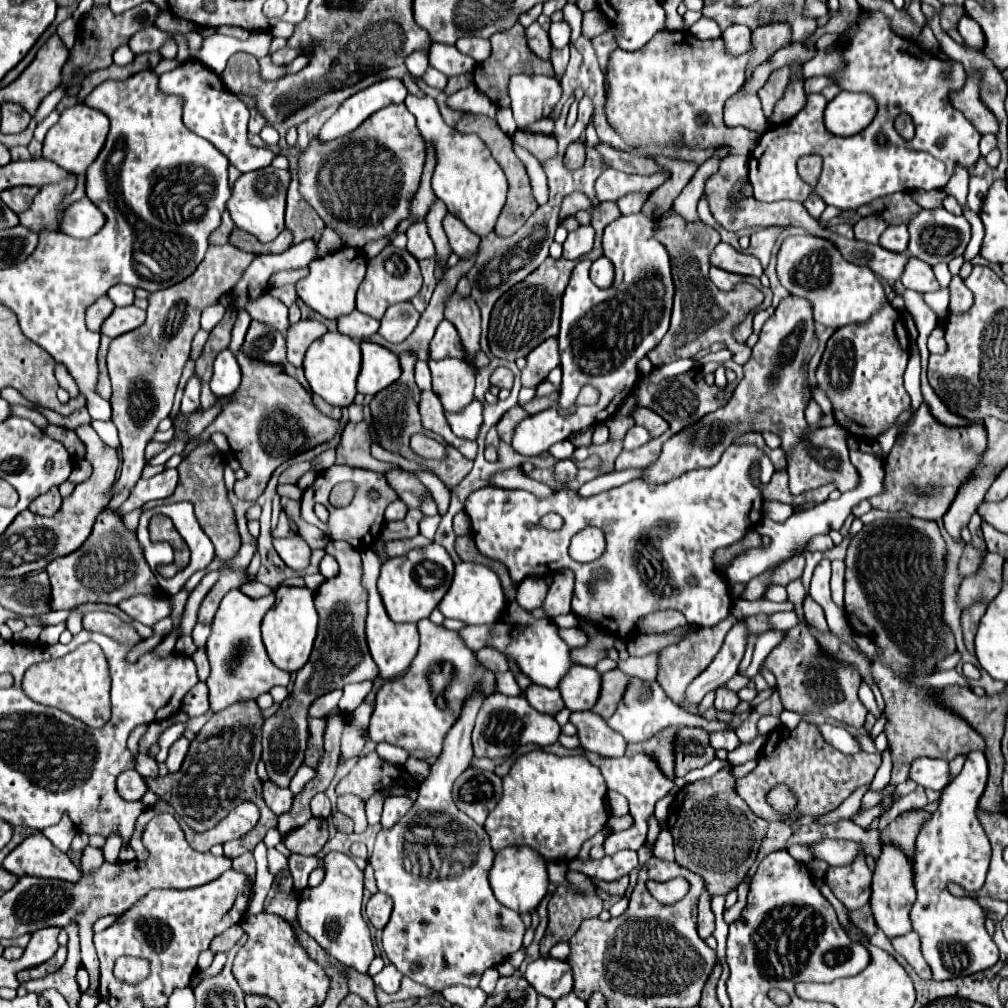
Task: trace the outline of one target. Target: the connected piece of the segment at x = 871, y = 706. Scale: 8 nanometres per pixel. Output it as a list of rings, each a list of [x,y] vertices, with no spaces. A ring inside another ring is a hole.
[[[862,681],[862,683],[860,683],[860,701],[868,707],[868,711],[870,711],[870,713],[874,713],[876,717],[880,717],[878,707],[876,707],[876,701],[874,701],[874,695],[872,695],[872,689],[870,689],[870,685],[868,685],[866,681]]]

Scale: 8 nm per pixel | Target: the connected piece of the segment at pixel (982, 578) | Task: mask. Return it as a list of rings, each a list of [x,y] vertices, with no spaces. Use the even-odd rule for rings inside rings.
[[[986,553],[982,569],[966,577],[958,589],[958,605],[962,611],[974,603],[990,603],[998,595],[1002,587],[1002,565],[1004,557],[1000,553]]]

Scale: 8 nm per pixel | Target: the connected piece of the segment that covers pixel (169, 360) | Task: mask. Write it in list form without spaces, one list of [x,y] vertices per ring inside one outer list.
[[[230,243],[210,245],[196,273],[176,283],[174,287],[156,291],[148,297],[148,319],[142,327],[112,341],[106,364],[112,386],[112,421],[120,431],[122,443],[122,471],[118,481],[108,491],[108,499],[114,499],[122,489],[132,491],[136,487],[136,481],[140,479],[146,465],[144,447],[156,433],[158,423],[172,411],[176,385],[184,363],[188,361],[192,337],[200,329],[202,309],[228,293],[254,257],[254,253],[246,253]]]

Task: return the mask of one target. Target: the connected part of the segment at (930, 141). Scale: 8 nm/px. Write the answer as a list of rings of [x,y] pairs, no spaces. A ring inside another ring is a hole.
[[[870,11],[870,17],[864,23],[860,23],[858,33],[842,47],[844,47],[846,69],[842,73],[838,73],[838,85],[842,85],[842,89],[846,89],[846,91],[868,93],[876,101],[880,101],[876,119],[858,135],[852,135],[852,137],[832,135],[824,127],[824,109],[826,109],[824,95],[806,95],[806,105],[782,129],[778,129],[778,127],[768,129],[760,137],[756,149],[750,155],[750,165],[748,165],[750,185],[752,185],[754,197],[758,201],[792,199],[792,201],[804,203],[810,197],[810,193],[816,191],[816,195],[820,199],[824,199],[826,205],[834,205],[838,209],[856,209],[878,197],[892,195],[896,191],[942,189],[948,183],[948,179],[952,177],[954,163],[960,163],[962,167],[968,169],[978,161],[978,143],[980,143],[982,135],[948,101],[948,93],[952,89],[960,89],[966,79],[964,67],[960,63],[954,63],[950,79],[942,81],[940,73],[946,63],[940,57],[926,53],[920,45],[916,45],[916,41],[902,39],[902,37],[898,39],[898,35],[890,27],[890,21],[880,11]],[[900,113],[908,113],[914,119],[916,135],[912,141],[904,141],[894,129],[894,119]],[[806,155],[822,157],[822,173],[820,173],[820,179],[816,181],[816,187],[806,185],[806,181],[802,181],[802,177],[798,175],[798,169],[796,169],[798,159],[806,157]]]

